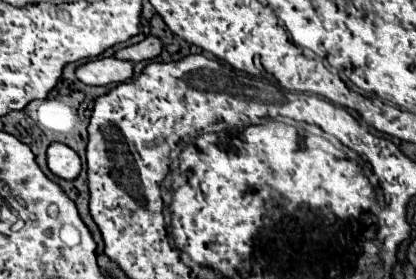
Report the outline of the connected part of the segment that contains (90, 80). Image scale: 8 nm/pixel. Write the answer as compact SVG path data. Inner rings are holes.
M110 58L88 60L86 64L76 68L76 78L90 86L108 86L126 82L132 76L132 62Z

